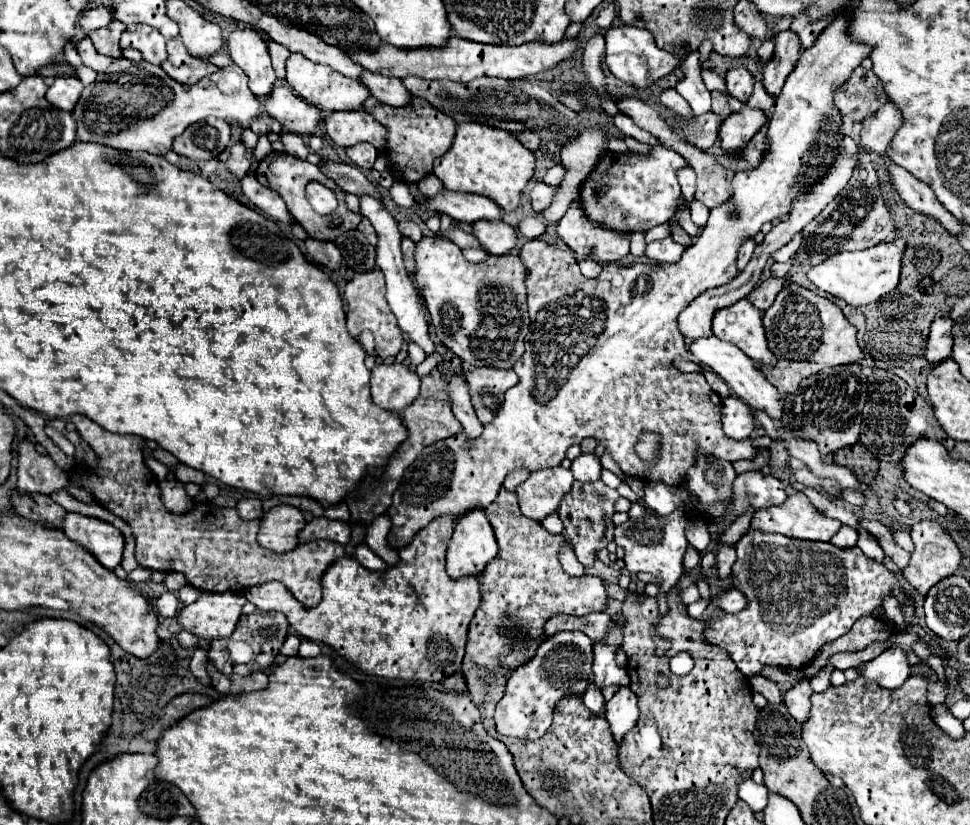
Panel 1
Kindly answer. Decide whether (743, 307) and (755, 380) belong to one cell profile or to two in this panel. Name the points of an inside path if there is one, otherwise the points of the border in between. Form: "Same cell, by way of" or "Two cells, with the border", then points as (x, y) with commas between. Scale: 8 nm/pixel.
Two cells, with the border (713, 335), (726, 342), (735, 344), (746, 356), (754, 360), (757, 365)

